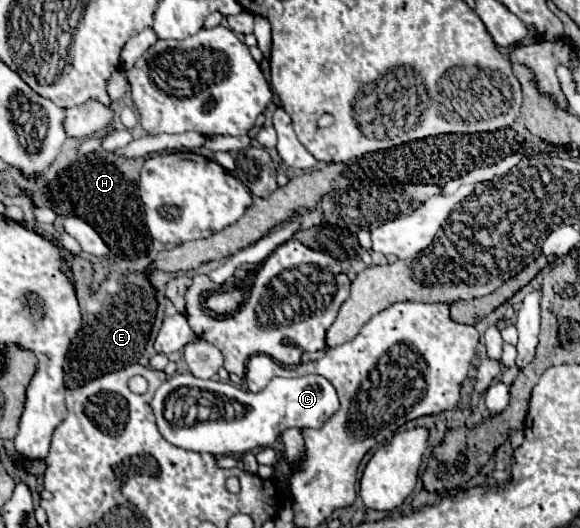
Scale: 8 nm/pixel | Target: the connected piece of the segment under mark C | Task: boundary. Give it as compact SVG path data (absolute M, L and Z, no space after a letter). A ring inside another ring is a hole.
M177 374L155 392L151 408L157 418L157 428L167 442L185 450L217 456L267 448L285 428L321 428L339 410L339 398L333 384L319 374L273 378L261 392L241 390L217 380L199 380L191 374ZM205 400L211 402L209 406L221 404L217 420L197 420L197 406Z

